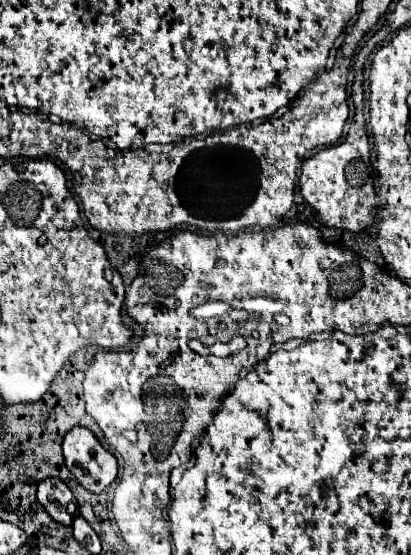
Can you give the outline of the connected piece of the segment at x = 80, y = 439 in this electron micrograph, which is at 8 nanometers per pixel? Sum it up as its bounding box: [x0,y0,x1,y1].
[63,427,117,493]

